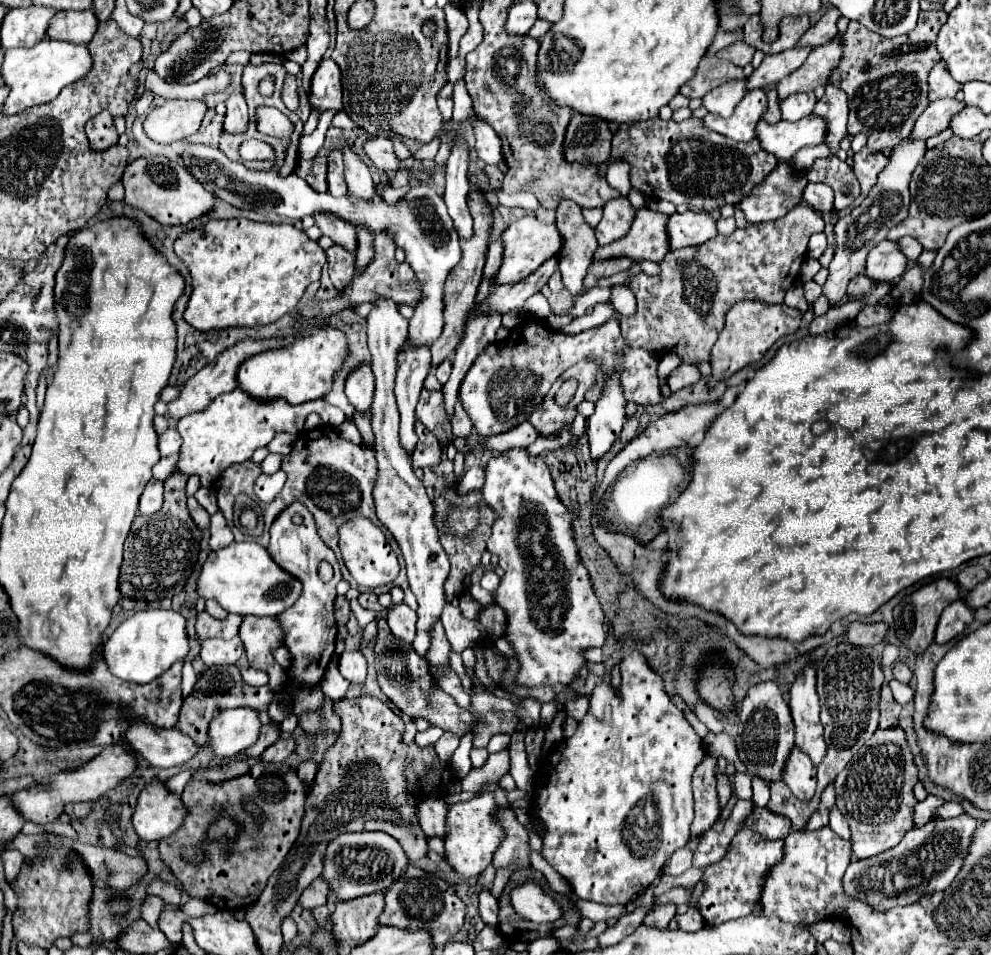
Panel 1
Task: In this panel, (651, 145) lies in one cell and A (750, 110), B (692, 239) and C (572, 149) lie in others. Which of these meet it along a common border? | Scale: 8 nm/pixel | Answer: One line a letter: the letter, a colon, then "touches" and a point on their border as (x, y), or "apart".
A: touches (723, 135)
B: touches (700, 210)
C: touches (610, 151)

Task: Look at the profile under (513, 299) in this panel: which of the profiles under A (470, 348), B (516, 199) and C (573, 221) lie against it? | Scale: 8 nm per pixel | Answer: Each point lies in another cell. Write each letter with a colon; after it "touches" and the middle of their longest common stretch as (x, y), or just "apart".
A: touches (489, 312)
B: apart
C: touches (557, 262)

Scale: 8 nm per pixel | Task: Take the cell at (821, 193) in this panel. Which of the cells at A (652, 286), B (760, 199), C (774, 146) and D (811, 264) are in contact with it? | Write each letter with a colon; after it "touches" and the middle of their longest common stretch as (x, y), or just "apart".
A: touches (812, 208)
B: touches (802, 192)
C: apart
D: apart

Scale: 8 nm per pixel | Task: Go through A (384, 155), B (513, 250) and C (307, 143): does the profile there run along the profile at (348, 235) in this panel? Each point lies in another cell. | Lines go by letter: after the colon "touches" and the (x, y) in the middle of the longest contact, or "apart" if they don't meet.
A: apart
B: apart
C: apart

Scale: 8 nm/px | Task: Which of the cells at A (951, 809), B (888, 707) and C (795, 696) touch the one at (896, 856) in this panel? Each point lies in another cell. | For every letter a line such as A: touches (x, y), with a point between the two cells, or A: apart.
A: touches (947, 818)
B: apart
C: apart

